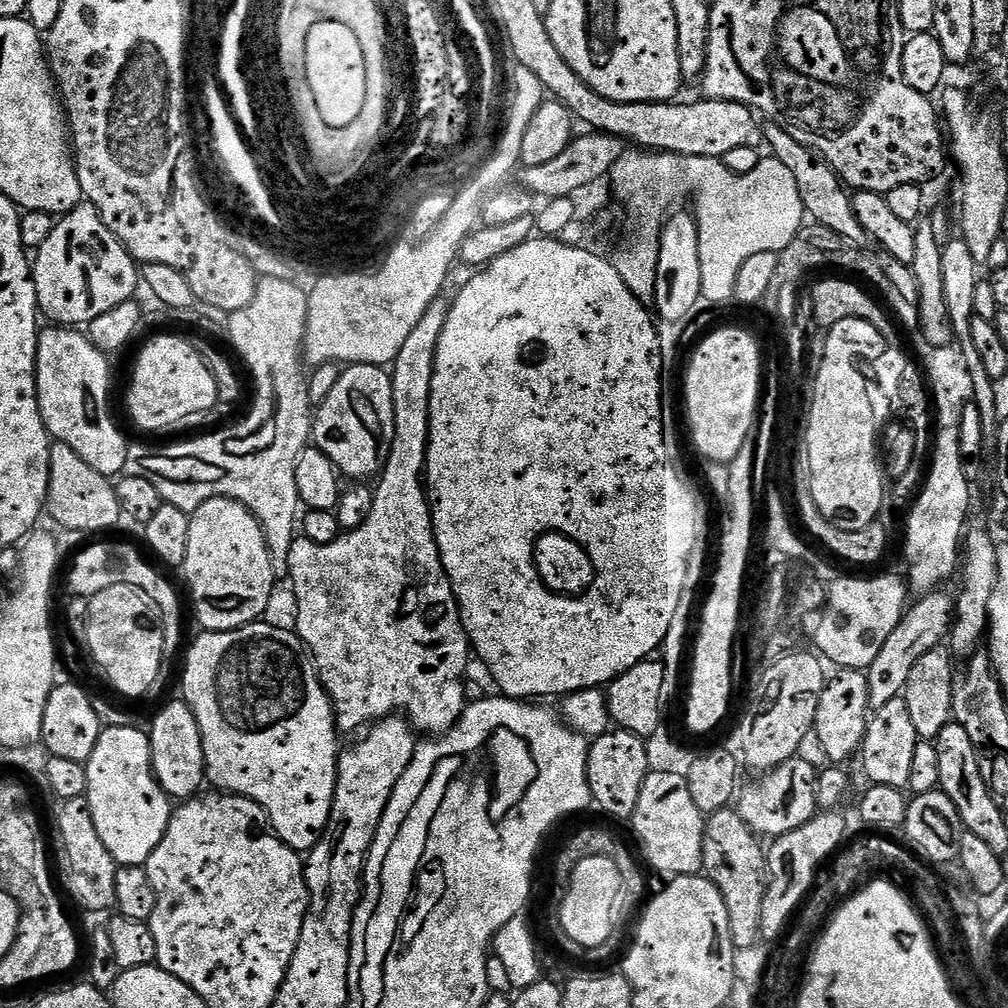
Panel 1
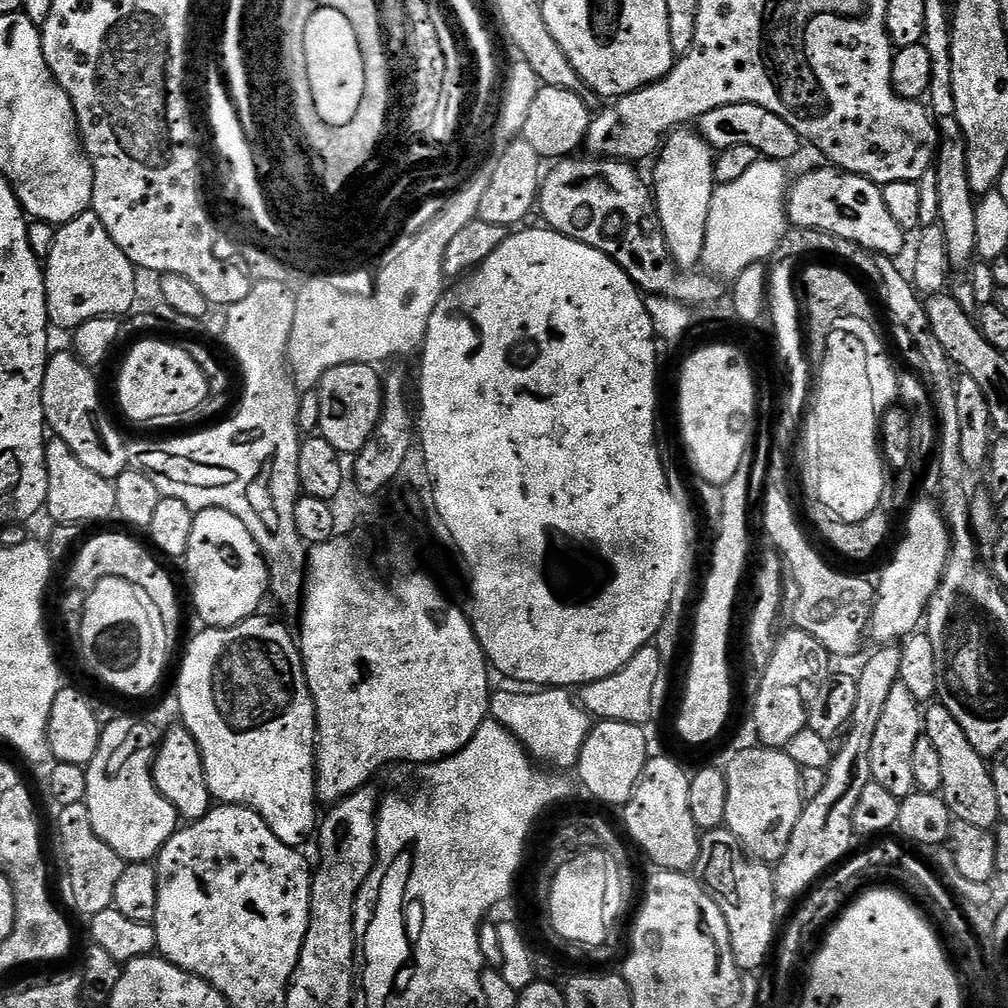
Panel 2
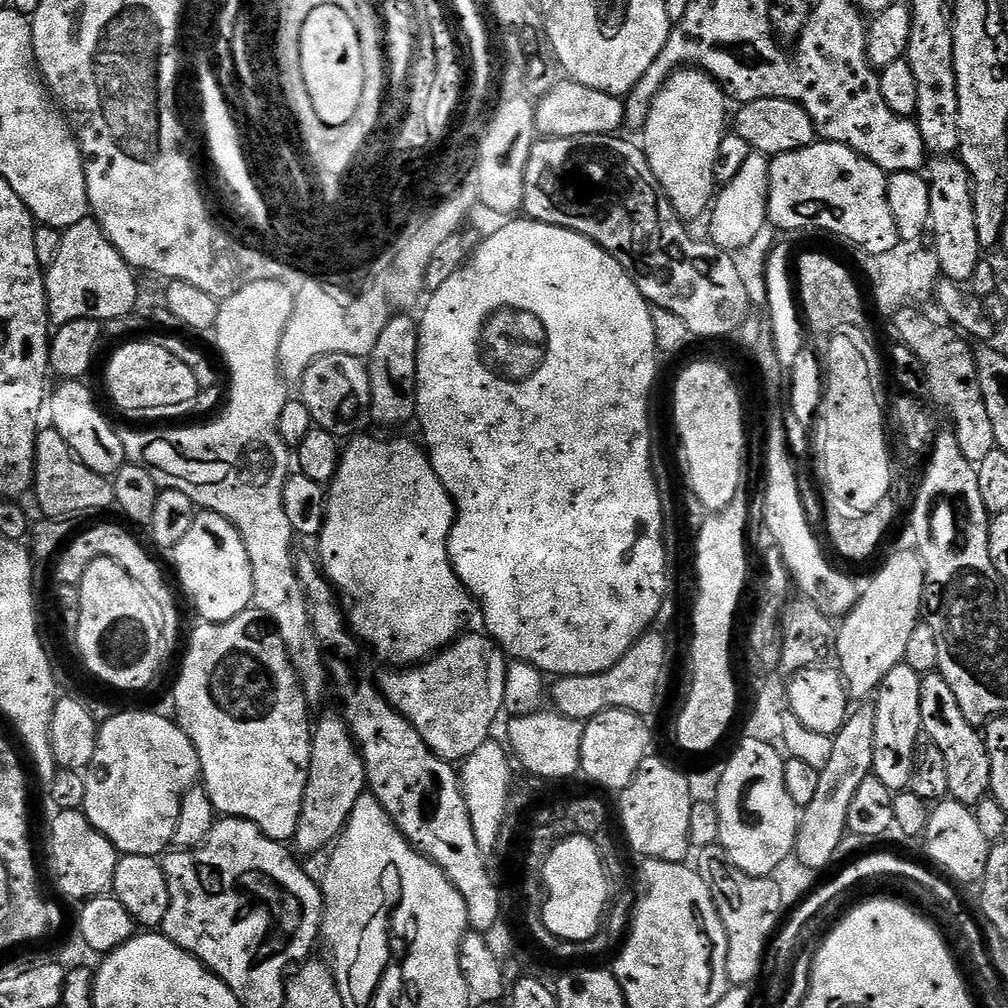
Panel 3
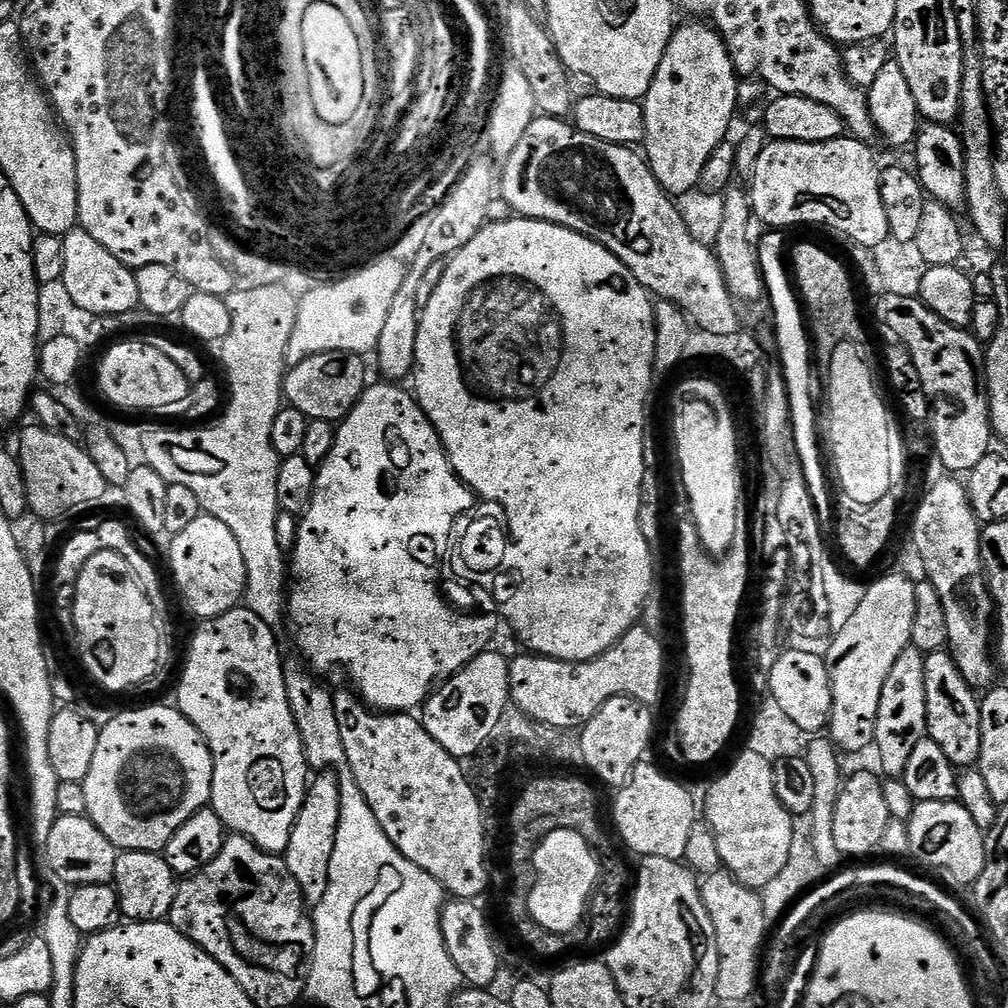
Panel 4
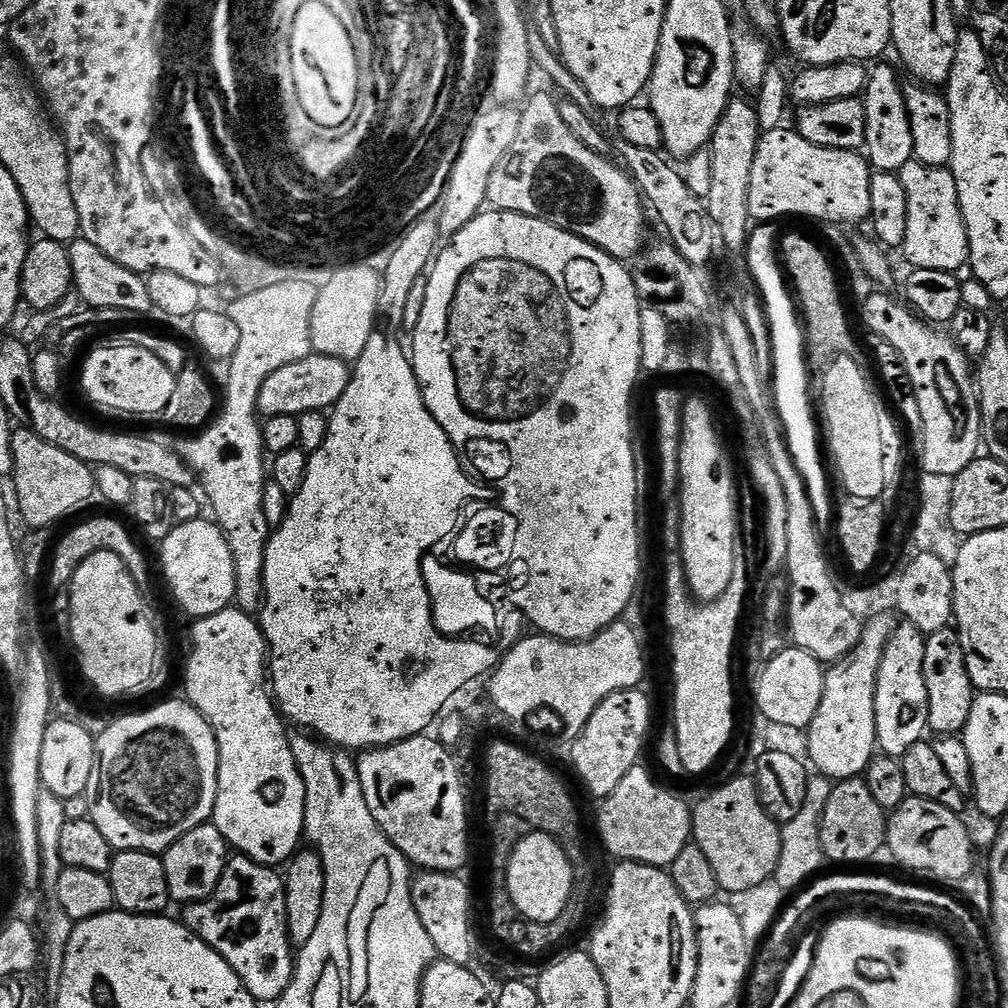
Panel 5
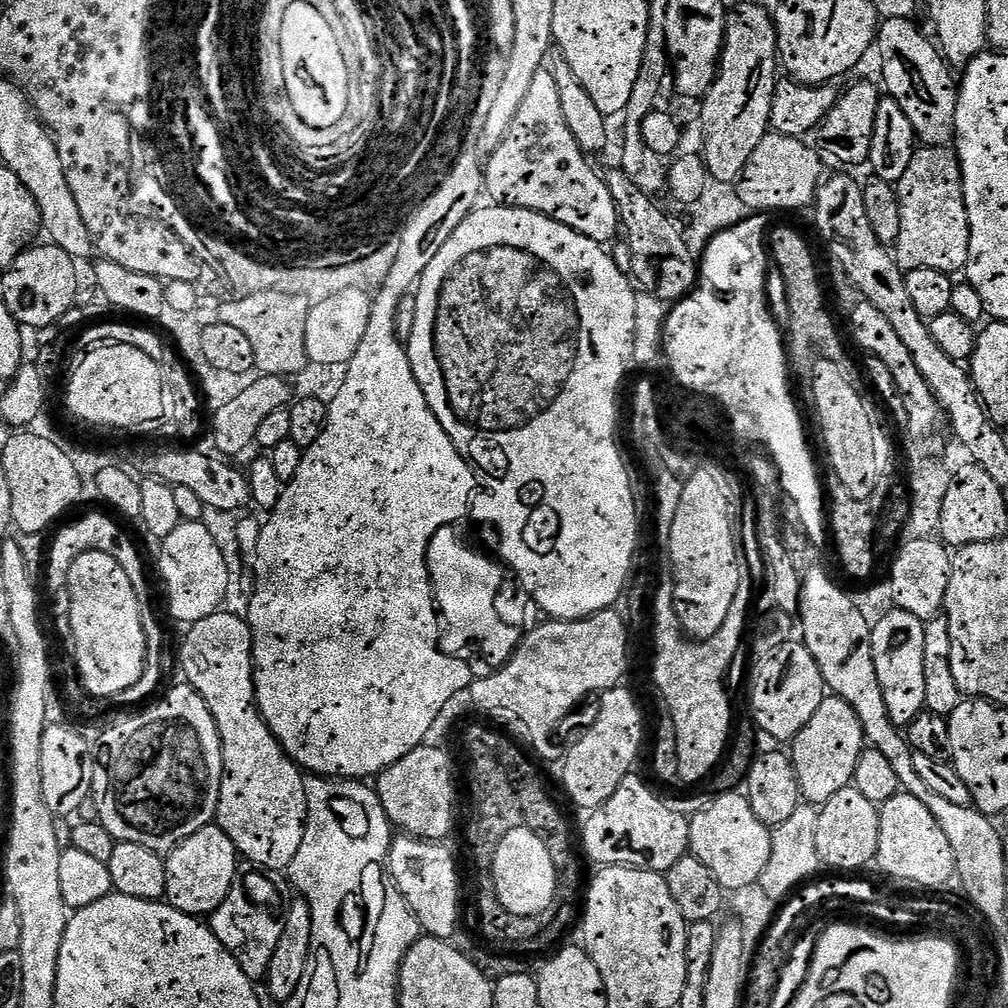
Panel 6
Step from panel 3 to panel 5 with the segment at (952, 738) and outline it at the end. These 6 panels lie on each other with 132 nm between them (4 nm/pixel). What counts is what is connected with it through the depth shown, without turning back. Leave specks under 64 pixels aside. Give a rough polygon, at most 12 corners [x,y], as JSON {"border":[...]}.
{"border":[[955,627],[927,633],[928,727],[963,733],[978,692]]}

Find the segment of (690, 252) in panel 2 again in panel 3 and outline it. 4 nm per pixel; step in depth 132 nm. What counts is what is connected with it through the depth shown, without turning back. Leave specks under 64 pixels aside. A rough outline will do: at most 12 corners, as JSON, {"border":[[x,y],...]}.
{"border":[[684,66],[648,108],[644,156],[685,222],[713,207],[730,120],[715,80]]}

